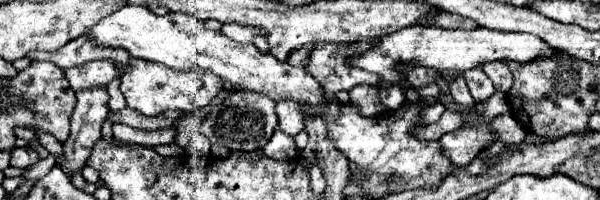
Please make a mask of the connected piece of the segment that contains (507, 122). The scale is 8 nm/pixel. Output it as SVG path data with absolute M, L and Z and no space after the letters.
M501 114L490 123L494 132L499 134L499 142L503 144L519 144L521 140L525 140L525 128L521 128L521 124L517 124L517 120L511 114Z

